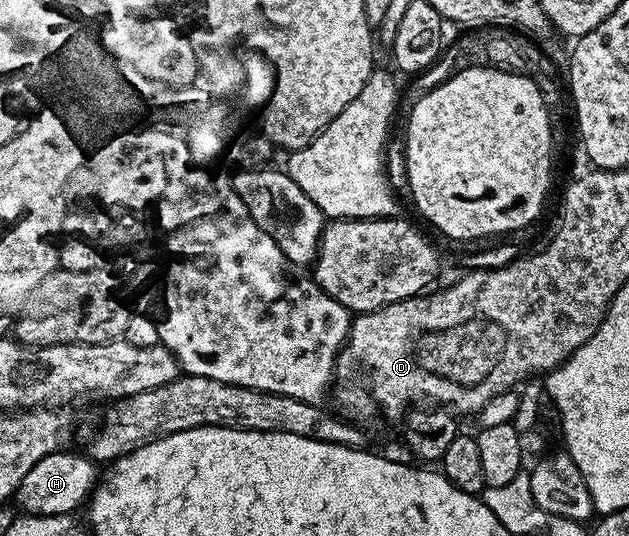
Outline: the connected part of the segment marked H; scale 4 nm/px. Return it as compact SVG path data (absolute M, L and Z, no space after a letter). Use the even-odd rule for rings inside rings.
M57 451L38 459L34 467L30 467L26 479L22 479L18 490L20 505L25 514L33 517L53 517L54 515L75 514L76 508L83 506L92 495L98 484L97 462L80 453L64 453Z

